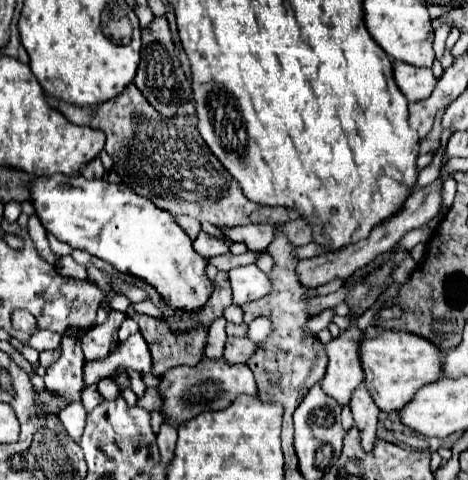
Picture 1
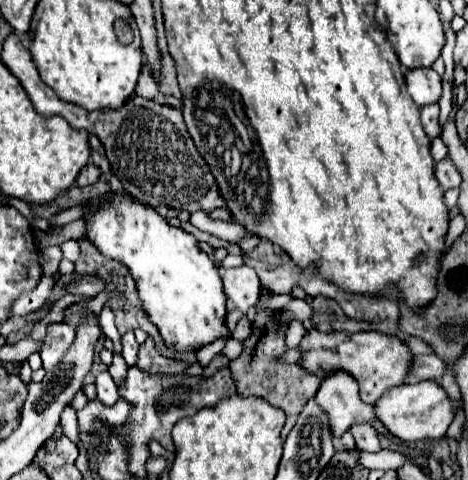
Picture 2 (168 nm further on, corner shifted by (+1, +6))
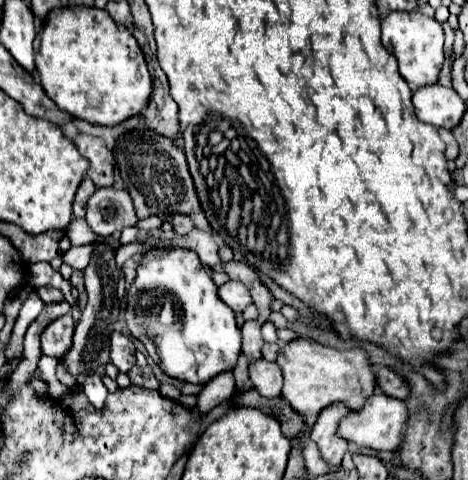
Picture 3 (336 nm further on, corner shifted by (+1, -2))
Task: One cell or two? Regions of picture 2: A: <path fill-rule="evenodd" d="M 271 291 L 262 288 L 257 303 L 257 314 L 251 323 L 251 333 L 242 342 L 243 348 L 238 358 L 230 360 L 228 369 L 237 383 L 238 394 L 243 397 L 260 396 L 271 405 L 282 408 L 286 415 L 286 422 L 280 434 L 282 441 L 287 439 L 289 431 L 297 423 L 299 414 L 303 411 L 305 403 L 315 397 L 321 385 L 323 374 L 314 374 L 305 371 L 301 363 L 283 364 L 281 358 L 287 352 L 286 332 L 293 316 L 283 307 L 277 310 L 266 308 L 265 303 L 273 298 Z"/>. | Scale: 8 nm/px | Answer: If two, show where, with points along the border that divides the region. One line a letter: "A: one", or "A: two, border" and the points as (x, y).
A: one

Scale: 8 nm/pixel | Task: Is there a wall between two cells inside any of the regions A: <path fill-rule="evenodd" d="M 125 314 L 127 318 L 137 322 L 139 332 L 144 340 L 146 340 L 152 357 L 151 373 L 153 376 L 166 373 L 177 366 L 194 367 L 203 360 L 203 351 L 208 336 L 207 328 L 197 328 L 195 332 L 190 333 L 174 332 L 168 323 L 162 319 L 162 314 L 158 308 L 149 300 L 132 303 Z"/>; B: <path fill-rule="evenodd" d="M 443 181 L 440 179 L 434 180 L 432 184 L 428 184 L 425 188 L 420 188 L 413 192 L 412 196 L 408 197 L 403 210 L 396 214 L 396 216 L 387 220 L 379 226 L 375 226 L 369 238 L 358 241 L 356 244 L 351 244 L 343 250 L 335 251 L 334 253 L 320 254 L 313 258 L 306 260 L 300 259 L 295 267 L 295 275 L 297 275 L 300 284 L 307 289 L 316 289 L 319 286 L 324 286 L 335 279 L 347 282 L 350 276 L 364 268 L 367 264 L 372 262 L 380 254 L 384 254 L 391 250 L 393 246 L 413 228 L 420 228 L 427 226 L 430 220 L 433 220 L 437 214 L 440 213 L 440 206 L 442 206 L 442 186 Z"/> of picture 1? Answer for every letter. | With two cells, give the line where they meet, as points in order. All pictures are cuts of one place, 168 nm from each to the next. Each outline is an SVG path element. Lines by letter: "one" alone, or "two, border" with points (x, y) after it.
A: two, border (131, 305), (138, 313), (149, 314), (161, 319)
B: one

